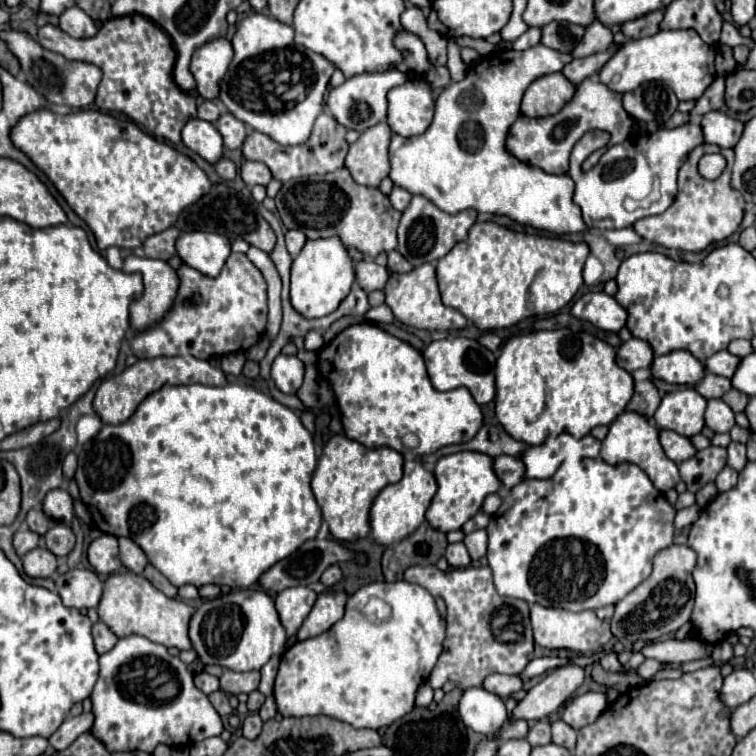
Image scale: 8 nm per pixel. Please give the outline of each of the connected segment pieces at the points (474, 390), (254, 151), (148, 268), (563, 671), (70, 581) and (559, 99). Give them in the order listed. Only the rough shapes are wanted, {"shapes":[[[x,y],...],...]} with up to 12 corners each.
{"shapes":[[[467,337],[423,351],[437,391],[467,387],[479,405],[495,397],[495,355]],[[327,111],[303,145],[283,147],[249,131],[241,151],[273,179],[323,175],[343,167],[343,125]],[[137,255],[123,271],[141,273],[143,295],[129,307],[139,331],[167,313],[179,277],[165,261]],[[585,667],[553,669],[527,691],[513,719],[555,713],[585,681]],[[91,569],[55,577],[63,605],[97,607],[103,583]],[[563,73],[533,81],[521,103],[527,117],[559,113],[575,95]]]}

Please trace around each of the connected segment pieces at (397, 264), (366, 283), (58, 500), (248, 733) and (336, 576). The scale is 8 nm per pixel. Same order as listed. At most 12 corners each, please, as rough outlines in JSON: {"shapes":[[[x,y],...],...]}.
{"shapes":[[[391,251],[387,269],[409,273],[413,265],[399,251]],[[373,259],[355,263],[363,291],[385,287],[389,273]],[[65,489],[43,499],[43,513],[57,523],[73,519],[73,499]],[[257,713],[243,721],[243,737],[255,739],[263,721]],[[331,565],[321,575],[323,585],[335,585],[341,579],[341,569]]]}

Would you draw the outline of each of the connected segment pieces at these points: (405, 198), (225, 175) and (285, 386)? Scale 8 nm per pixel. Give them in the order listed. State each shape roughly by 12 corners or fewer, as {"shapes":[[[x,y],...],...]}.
{"shapes":[[[393,187],[389,201],[397,211],[409,205],[411,195],[401,187]],[[217,161],[219,177],[229,181],[237,175],[235,163],[229,161]],[[277,355],[271,367],[275,387],[295,393],[303,383],[303,363]]]}

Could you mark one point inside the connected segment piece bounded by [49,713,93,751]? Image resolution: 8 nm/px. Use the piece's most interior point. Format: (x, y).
(72, 727)

